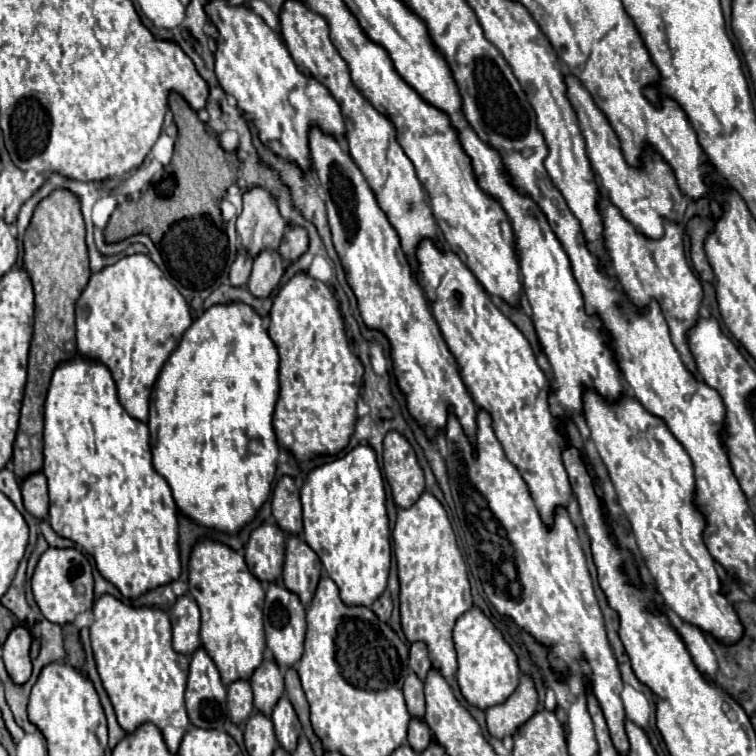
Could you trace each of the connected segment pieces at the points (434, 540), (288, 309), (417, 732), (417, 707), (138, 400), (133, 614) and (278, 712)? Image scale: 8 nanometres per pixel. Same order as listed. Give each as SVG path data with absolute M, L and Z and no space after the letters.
M428 491L408 509L398 509L396 527L392 531L394 553L400 579L400 615L408 641L424 641L432 665L452 679L456 673L456 651L452 629L456 619L472 607L472 593L466 563L456 545L456 535L442 503Z
M298 271L274 297L268 333L280 353L280 395L274 411L280 447L288 449L296 461L342 451L358 419L356 401L364 367L346 337L334 289Z
M412 717L410 725L408 725L408 745L420 753L430 741L432 741L432 733L430 733L430 727L426 725L426 721L424 719L414 721L414 717Z
M410 673L404 681L404 697L410 715L422 717L424 715L424 683L416 673Z
M144 253L122 257L114 265L92 273L76 301L76 341L80 355L96 359L110 369L122 407L140 421L148 421L154 381L190 323L192 315L186 299Z
M108 593L94 603L92 613L92 651L102 685L118 715L118 723L126 733L148 721L158 725L168 749L176 753L190 725L184 705L190 659L172 647L172 625L168 613L150 605L132 607Z
M282 695L280 701L274 705L274 711L270 717L272 717L274 731L276 731L280 745L292 753L296 749L296 739L302 733L302 725L300 725L296 711L286 695Z

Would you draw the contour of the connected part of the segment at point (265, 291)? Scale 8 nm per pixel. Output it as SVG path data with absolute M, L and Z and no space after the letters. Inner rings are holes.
M264 249L254 259L248 289L256 297L268 297L284 275L284 259L276 249Z

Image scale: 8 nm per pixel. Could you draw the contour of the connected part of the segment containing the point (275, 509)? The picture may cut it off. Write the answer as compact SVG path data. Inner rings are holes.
M284 475L272 495L272 513L276 517L276 523L290 531L290 533L302 533L302 503L300 503L300 491L290 475Z

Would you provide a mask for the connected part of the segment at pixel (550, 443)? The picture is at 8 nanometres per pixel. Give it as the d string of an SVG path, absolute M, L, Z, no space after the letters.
M424 237L418 247L416 247L416 259L418 259L418 269L420 269L420 279L422 287L426 291L426 297L430 301L434 319L438 321L438 327L454 353L462 379L466 387L470 389L470 395L474 397L474 403L492 415L492 427L502 443L506 457L518 467L522 473L532 499L536 501L536 507L544 519L546 525L552 525L554 509L558 505L568 505L570 501L570 483L568 475L562 463L562 447L566 441L558 435L556 431L556 421L550 413L548 407L548 393L550 393L550 383L544 371L536 363L536 355L526 341L526 337L516 329L516 325L502 315L502 311L494 305L492 297L486 293L486 289L478 283L474 273L452 253L448 247L436 247L434 239Z

